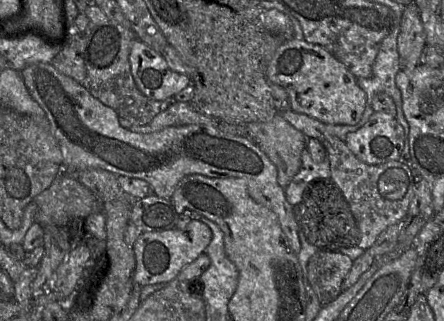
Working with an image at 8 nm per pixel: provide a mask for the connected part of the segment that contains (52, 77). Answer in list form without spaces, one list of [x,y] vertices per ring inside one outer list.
[[[51,63],[29,65],[20,75],[31,97],[44,111],[51,133],[60,146],[63,155],[62,172],[76,173],[87,168],[103,169],[117,176],[142,179],[152,187],[154,195],[166,200],[171,200],[178,183],[191,174],[211,178],[241,178],[246,182],[249,195],[275,213],[290,248],[296,255],[299,253],[301,242],[293,207],[286,199],[285,189],[277,182],[275,165],[251,138],[224,133],[214,125],[203,124],[170,126],[149,134],[133,133],[119,124],[118,115],[112,108],[93,97],[80,83],[58,72]]]

